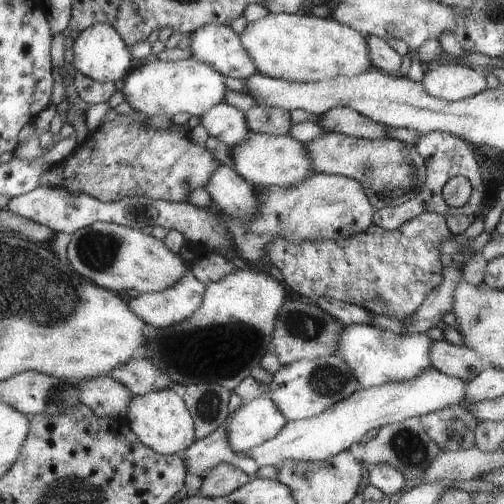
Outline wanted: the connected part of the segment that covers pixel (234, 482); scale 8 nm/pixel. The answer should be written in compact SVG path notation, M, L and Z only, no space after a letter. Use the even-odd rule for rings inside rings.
M220 463L204 474L198 493L206 498L222 497L234 492L251 480L249 474L234 465Z

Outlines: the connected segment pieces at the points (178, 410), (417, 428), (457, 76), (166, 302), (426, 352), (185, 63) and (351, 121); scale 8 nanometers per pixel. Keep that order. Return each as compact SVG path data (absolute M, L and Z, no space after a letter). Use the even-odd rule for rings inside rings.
M176 387L152 391L132 398L128 406L130 428L139 439L158 454L170 455L186 450L197 440L195 435L194 416L186 405L181 391Z
M410 417L398 423L383 426L369 442L355 443L350 446L350 450L360 462L366 462L370 466L374 464L394 466L402 473L405 480L410 482L422 480L428 466L432 465L435 458L443 452L439 443L427 433L420 417Z
M461 64L434 68L421 82L430 95L447 101L470 98L487 89L485 75Z
M189 269L178 282L167 289L158 292L142 293L136 298L129 299L130 307L148 325L153 327L165 327L186 320L190 315L199 310L202 304L202 296L206 285L198 282L196 276Z
M348 324L339 338L340 358L348 361L361 387L368 388L388 382L410 382L424 370L432 369L431 348L434 341L427 332L420 334L393 333L368 324Z
M190 57L186 60L162 62L156 59L134 68L126 78L123 93L127 104L148 116L164 115L169 120L178 113L201 117L212 106L219 105L226 96L226 82L223 74L213 66L198 62Z
M348 107L331 108L320 116L316 124L326 132L342 133L351 137L384 139L390 132L390 127L386 124L378 124Z

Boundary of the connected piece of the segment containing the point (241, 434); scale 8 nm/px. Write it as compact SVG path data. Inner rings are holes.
M266 394L243 403L223 424L228 430L230 450L242 454L274 438L287 422L283 411Z

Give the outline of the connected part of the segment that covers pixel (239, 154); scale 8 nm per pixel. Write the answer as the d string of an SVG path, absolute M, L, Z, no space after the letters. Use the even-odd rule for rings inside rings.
M249 131L246 138L231 149L231 156L235 171L252 186L296 186L316 173L312 157L307 153L307 145L290 135L269 135Z

